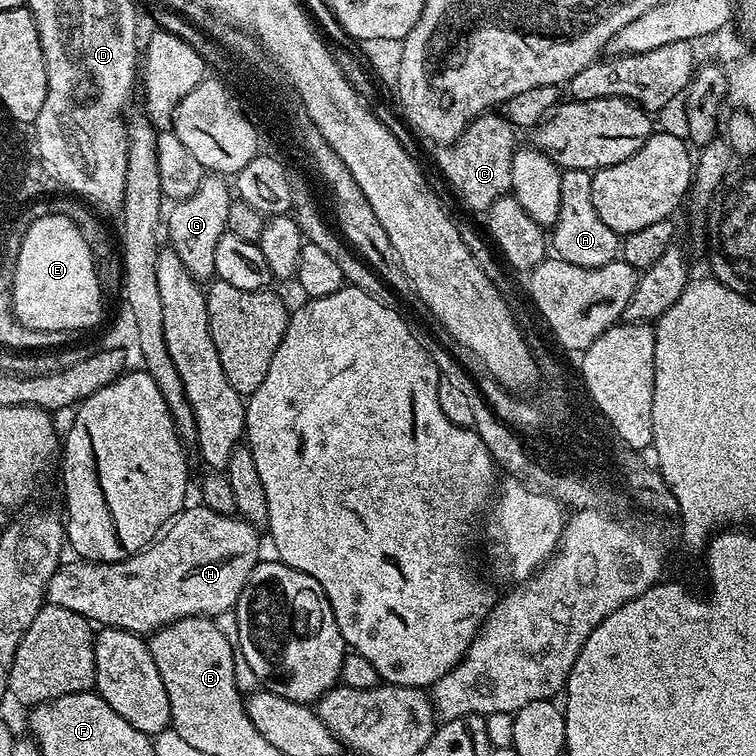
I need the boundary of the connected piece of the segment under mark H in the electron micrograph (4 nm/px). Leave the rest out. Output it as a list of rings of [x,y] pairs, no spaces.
[[[203,506],[185,507],[173,516],[166,531],[141,552],[113,564],[97,564],[94,560],[73,559],[73,564],[61,563],[48,580],[47,603],[74,610],[96,626],[121,628],[137,634],[151,634],[170,622],[191,616],[215,618],[223,611],[235,609],[238,594],[246,586],[246,578],[262,559],[258,528],[239,515],[214,514]]]

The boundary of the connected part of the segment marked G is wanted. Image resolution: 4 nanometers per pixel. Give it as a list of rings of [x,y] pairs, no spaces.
[[[219,174],[205,175],[198,190],[194,191],[189,197],[184,200],[175,201],[171,205],[172,213],[167,213],[166,216],[166,240],[168,232],[168,240],[171,251],[178,254],[178,258],[182,258],[184,268],[198,282],[208,282],[215,277],[214,270],[214,246],[218,246],[218,238],[222,238],[228,226],[228,215],[230,214],[230,206],[234,199],[233,189],[230,187],[229,181]]]

